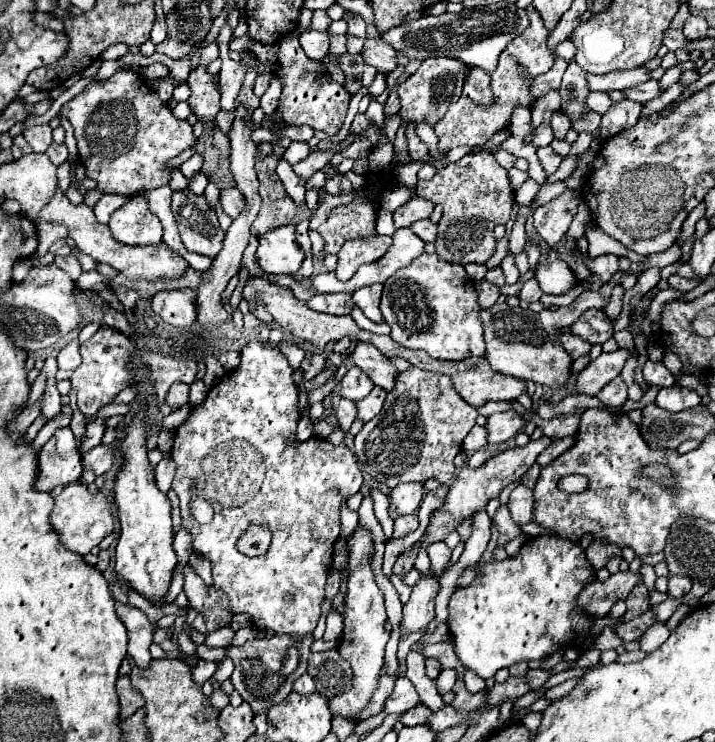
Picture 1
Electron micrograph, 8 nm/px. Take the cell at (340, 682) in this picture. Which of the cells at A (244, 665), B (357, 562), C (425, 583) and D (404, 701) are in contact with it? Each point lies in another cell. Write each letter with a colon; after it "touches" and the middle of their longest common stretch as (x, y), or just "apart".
A: touches (307, 661)
B: touches (352, 675)
C: apart
D: apart

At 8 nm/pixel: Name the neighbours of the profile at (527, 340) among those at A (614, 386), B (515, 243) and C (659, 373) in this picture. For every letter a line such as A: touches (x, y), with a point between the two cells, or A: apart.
A: apart
B: apart
C: apart

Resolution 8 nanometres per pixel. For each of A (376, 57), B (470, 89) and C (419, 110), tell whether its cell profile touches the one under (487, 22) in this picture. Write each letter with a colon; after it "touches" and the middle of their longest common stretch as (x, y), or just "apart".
A: touches (389, 44)
B: touches (481, 68)
C: touches (448, 56)

